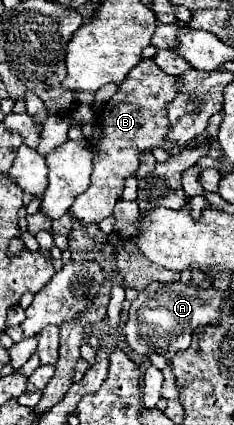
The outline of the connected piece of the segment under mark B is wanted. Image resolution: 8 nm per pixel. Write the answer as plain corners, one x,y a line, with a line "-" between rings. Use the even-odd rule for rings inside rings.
142,59
128,73
128,79
124,79
118,93
104,105
104,109
98,115
102,137
98,141
92,141
94,171
92,171
90,187
88,191
76,197
70,209
80,223
84,225
100,223
110,215
114,203
120,199
124,179
136,173
138,157
142,151
152,151
152,147
164,147
168,155
180,153
180,147
172,147
164,139
170,129
166,117
166,105
174,99
174,95
176,95
176,77
160,71
154,59

